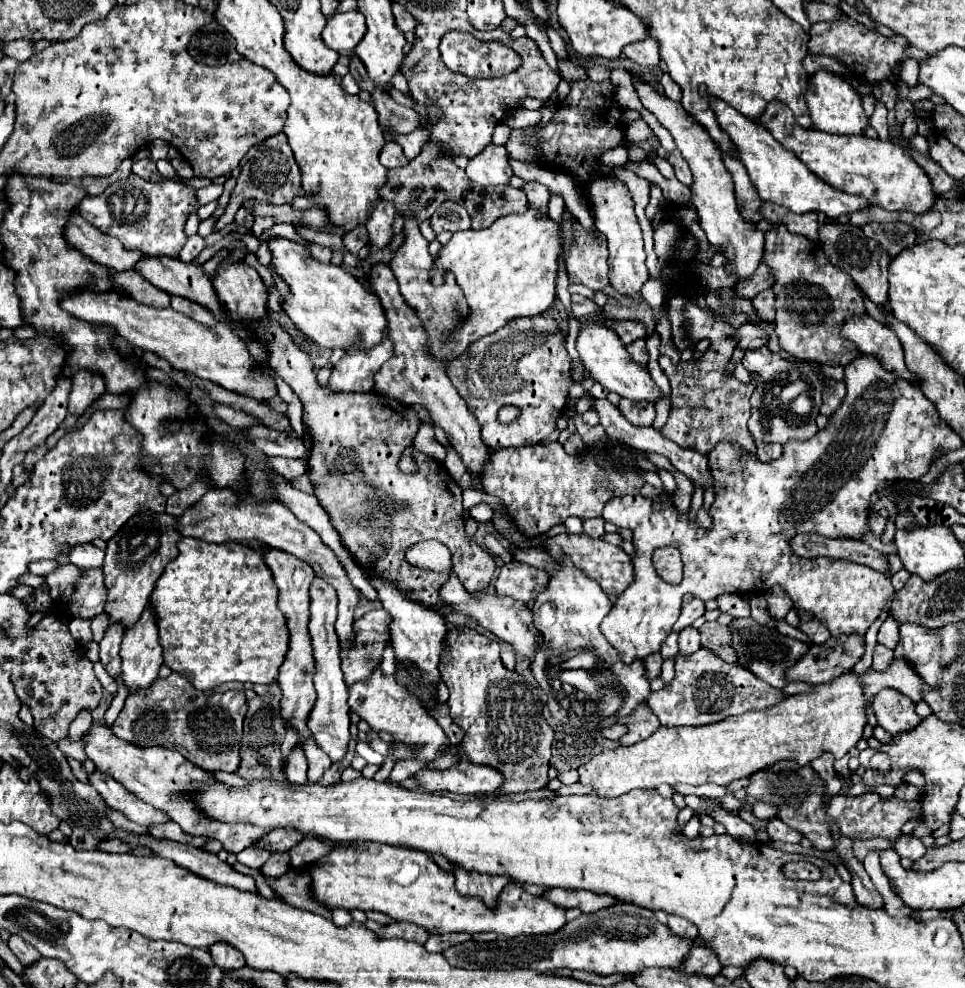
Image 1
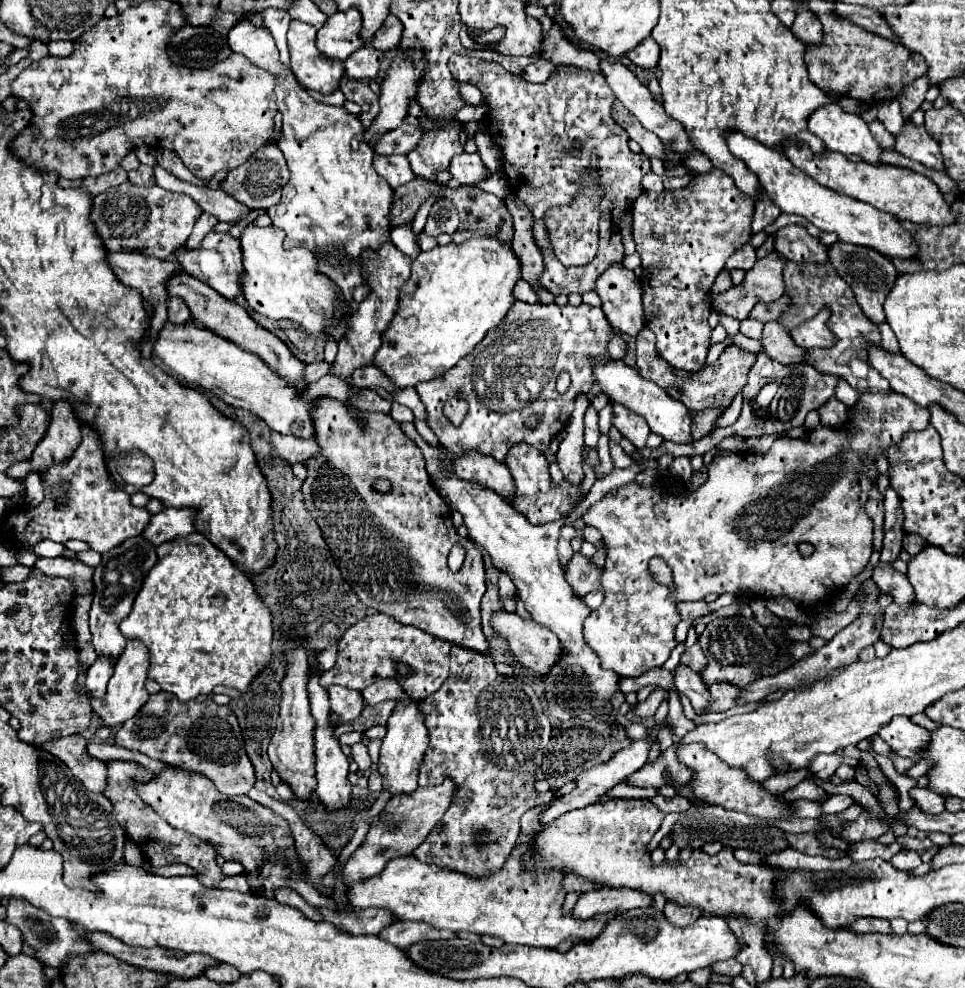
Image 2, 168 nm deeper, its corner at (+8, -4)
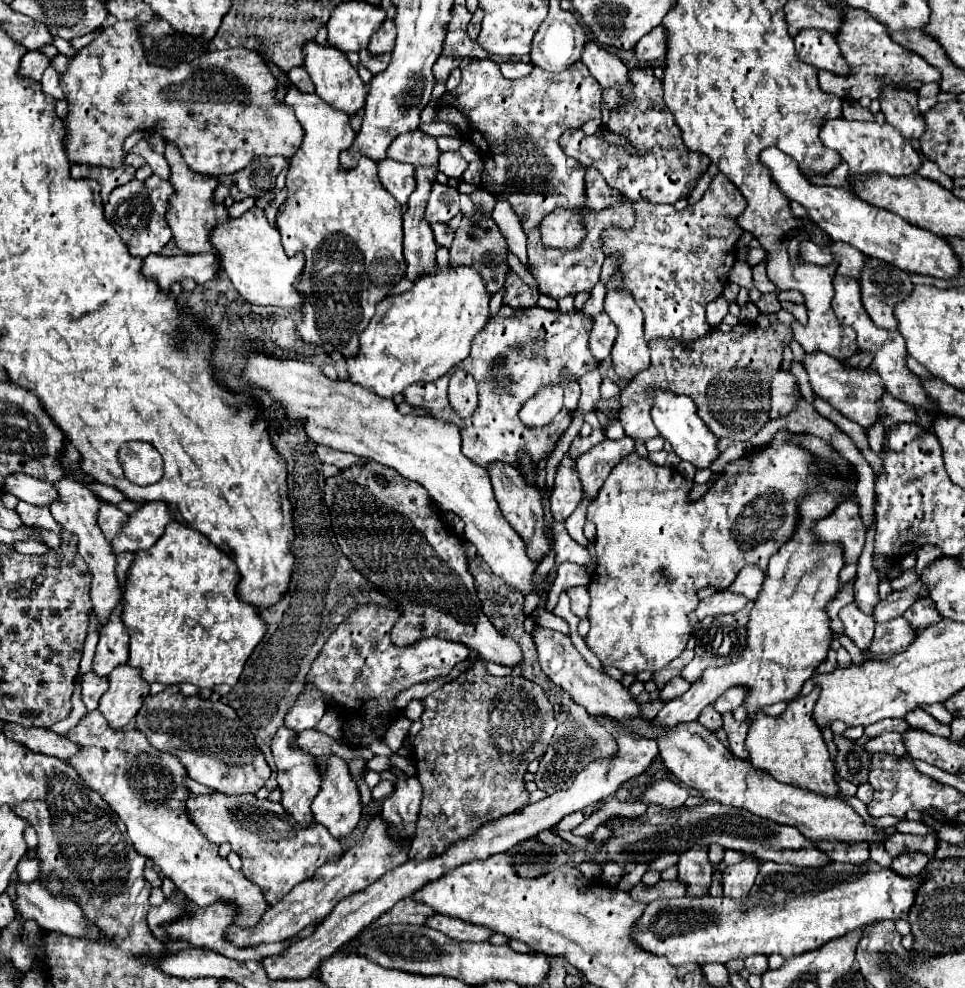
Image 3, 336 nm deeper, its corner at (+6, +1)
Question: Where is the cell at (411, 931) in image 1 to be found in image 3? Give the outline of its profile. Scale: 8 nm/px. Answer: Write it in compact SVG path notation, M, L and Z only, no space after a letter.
M430 915L426 919L426 925L432 929L438 929L444 935L458 939L458 941L488 941L488 937L492 935L490 929L484 929L478 925L468 925L466 921L458 921L454 917L444 917L444 915Z

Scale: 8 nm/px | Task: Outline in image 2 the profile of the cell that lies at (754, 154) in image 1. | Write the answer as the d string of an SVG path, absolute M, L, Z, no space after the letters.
M728 132L726 140L728 140L730 152L746 162L746 166L758 176L764 192L772 198L772 202L776 202L782 208L782 212L800 214L808 222L812 222L818 230L834 232L840 242L872 248L872 250L884 254L890 260L892 258L900 258L900 260L916 258L916 254L918 254L916 242L914 242L912 234L900 224L900 220L896 216L892 216L888 212L880 212L880 210L872 208L870 204L864 204L864 202L854 200L850 196L840 196L826 186L820 186L808 174L798 170L786 158L784 152L766 148L764 144L752 140L752 138L748 138L740 132Z

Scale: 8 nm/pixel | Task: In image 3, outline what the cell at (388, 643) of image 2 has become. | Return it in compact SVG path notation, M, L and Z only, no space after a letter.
M358 607L330 635L306 677L308 683L314 683L324 693L330 707L336 703L364 713L362 723L354 725L354 731L348 731L342 739L348 747L366 747L370 739L382 739L386 733L384 727L396 717L396 711L392 711L390 705L394 695L412 687L414 683L446 677L454 665L466 661L470 655L466 645L438 637L422 637L414 645L398 647L390 641L390 629L396 619L396 609Z

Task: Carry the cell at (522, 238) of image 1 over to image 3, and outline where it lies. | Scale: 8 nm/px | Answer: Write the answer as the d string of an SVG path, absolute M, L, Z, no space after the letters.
M460 265L434 269L422 277L416 277L414 287L410 291L388 295L376 305L376 315L372 317L370 325L360 337L360 351L356 357L348 359L348 373L350 381L362 387L374 389L380 397L392 399L400 395L408 385L416 381L436 381L446 375L452 367L464 361L470 355L472 339L488 325L490 321L490 299L492 293L486 289L484 277L476 273L476 269Z

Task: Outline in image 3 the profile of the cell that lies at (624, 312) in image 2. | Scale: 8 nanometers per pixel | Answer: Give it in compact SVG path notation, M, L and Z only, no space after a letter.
M610 289L606 295L606 301L604 301L604 311L618 327L618 337L612 347L612 361L614 361L616 373L624 379L632 379L650 363L648 343L644 339L644 329L642 329L642 311L638 309L634 297L630 297L630 293L626 293L626 289Z

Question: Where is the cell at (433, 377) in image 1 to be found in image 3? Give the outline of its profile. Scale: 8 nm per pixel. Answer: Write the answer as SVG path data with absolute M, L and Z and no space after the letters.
M494 463L488 467L488 473L490 473L490 479L492 479L492 487L494 487L494 495L496 495L496 501L500 505L500 511L502 515L506 517L506 521L518 531L522 533L522 539L526 541L526 549L528 549L528 555L532 559L542 559L546 553L548 553L548 539L544 535L544 511L542 511L542 495L536 487L528 485L524 481L524 477L520 477L520 471L512 465L506 465L506 463Z

